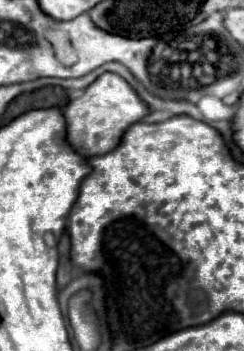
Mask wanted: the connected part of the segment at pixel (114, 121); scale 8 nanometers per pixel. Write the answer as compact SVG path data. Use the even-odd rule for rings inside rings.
M102 73L90 87L86 87L84 95L72 99L66 109L66 127L68 127L68 141L86 157L104 155L120 145L124 131L142 121L150 113L146 101L138 97L138 93L116 73Z

